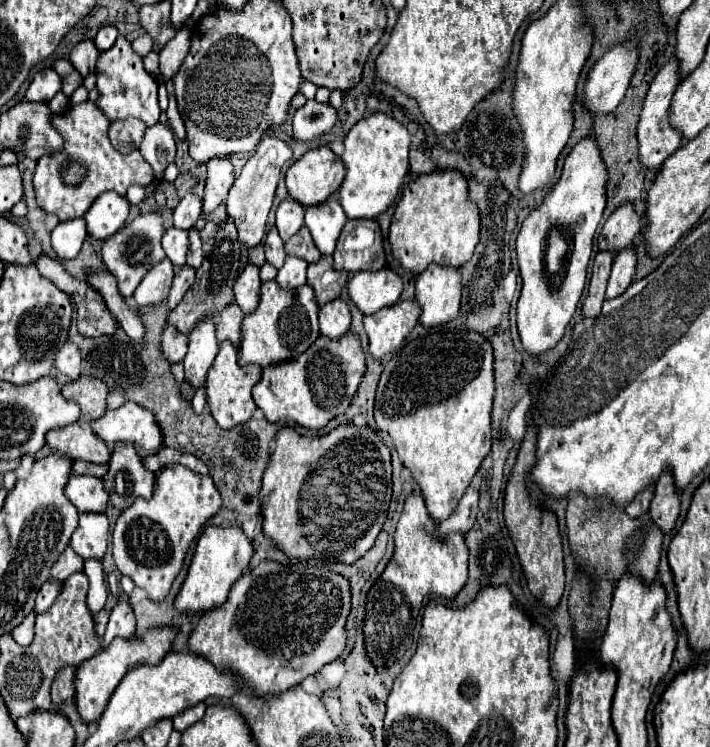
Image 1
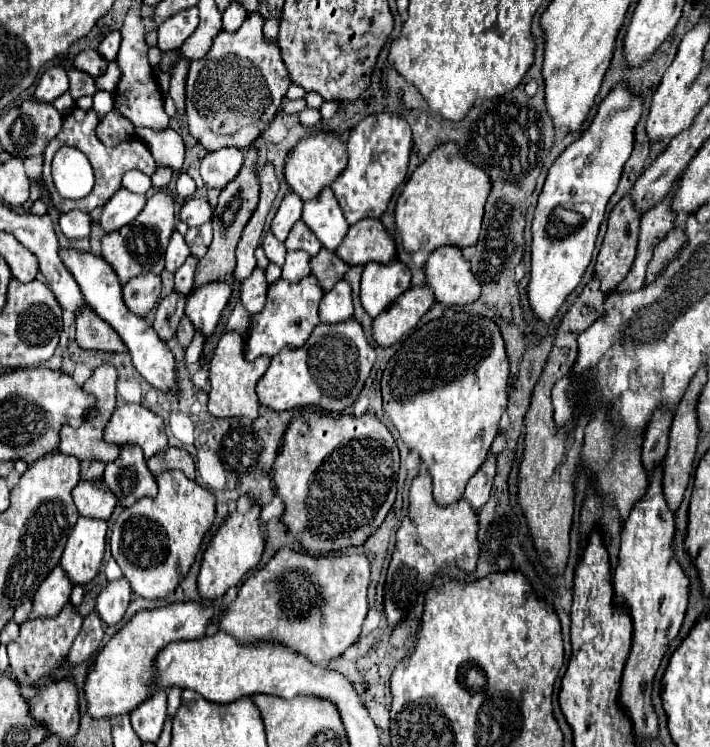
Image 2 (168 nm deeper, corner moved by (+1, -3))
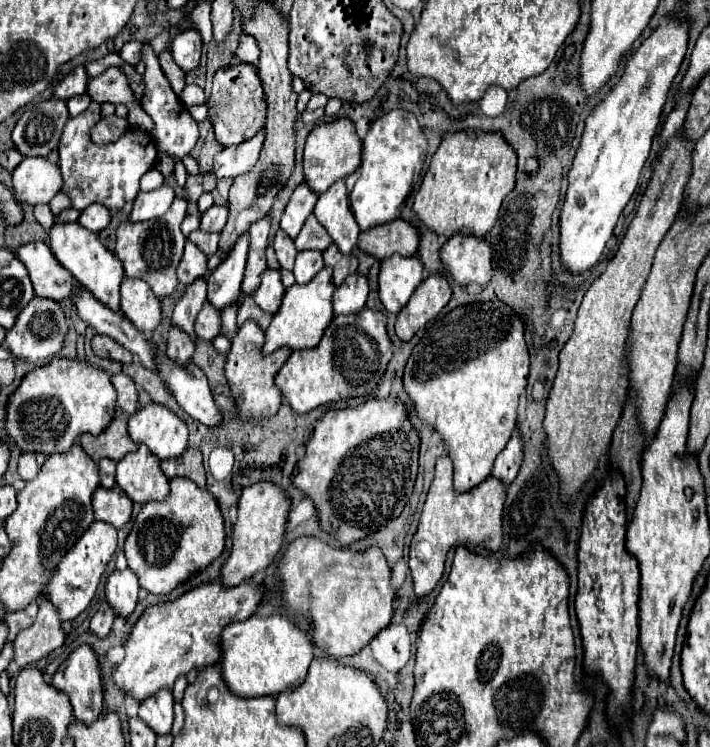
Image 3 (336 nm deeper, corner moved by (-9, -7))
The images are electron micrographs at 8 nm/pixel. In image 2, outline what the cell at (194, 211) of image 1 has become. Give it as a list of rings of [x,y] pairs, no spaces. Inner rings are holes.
[[[190,197],[180,211],[180,221],[184,221],[188,227],[200,227],[202,223],[210,221],[210,217],[212,217],[212,207],[208,205],[206,199],[200,197]]]

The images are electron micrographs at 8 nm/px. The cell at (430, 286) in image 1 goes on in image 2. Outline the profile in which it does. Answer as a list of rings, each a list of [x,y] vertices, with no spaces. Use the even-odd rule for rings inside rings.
[[[456,247],[432,251],[424,271],[426,287],[434,291],[436,303],[444,307],[462,307],[480,297],[480,283],[474,279],[470,263]]]

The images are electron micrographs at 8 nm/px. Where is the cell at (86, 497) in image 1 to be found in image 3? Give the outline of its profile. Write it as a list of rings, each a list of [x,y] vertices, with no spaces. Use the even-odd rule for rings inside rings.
[[[98,487],[92,497],[94,517],[96,521],[104,521],[120,529],[130,521],[132,515],[132,501],[126,497],[126,493],[120,493],[118,489],[104,489]]]

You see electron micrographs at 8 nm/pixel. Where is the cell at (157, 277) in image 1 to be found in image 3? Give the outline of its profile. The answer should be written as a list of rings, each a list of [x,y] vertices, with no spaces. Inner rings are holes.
[[[124,277],[120,285],[120,313],[142,333],[152,333],[160,323],[160,299],[146,281]]]

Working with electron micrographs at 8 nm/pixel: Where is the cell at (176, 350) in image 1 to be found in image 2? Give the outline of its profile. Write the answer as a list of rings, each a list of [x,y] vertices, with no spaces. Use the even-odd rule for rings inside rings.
[[[182,317],[180,325],[178,325],[178,329],[176,329],[176,339],[180,341],[180,345],[188,347],[190,341],[192,341],[192,337],[194,337],[194,327],[192,327],[192,323],[188,321],[188,317]]]

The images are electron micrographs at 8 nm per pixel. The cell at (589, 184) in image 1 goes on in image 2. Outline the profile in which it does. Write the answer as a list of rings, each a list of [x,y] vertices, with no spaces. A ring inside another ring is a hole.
[[[616,85],[610,95],[600,103],[596,117],[578,141],[568,145],[562,155],[552,163],[542,193],[536,203],[532,219],[532,253],[530,253],[530,283],[528,283],[528,305],[534,317],[542,323],[550,323],[566,297],[578,287],[586,267],[590,265],[596,235],[606,213],[610,195],[616,191],[624,163],[628,161],[634,145],[634,127],[640,119],[642,99],[632,95],[624,85]]]

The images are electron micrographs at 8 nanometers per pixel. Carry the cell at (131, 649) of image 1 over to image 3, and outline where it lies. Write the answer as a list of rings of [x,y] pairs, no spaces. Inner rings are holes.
[[[220,581],[202,583],[182,597],[162,603],[162,605],[150,605],[144,615],[138,619],[138,623],[132,627],[132,633],[126,641],[126,657],[114,671],[114,681],[118,687],[122,687],[128,695],[132,695],[136,701],[144,701],[146,697],[154,695],[156,691],[164,687],[174,687],[174,681],[180,675],[186,675],[192,667],[206,667],[218,663],[218,637],[222,635],[222,629],[230,623],[244,621],[250,615],[256,613],[258,605],[264,601],[264,587],[254,581],[244,581],[238,587],[224,587]]]

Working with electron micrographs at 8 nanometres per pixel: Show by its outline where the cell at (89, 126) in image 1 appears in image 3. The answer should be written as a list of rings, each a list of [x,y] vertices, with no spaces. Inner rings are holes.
[[[92,101],[84,113],[68,119],[60,137],[60,169],[64,177],[62,191],[72,199],[72,207],[78,211],[86,209],[92,203],[100,203],[110,211],[120,209],[124,203],[136,197],[136,193],[140,191],[140,177],[148,169],[152,169],[158,159],[158,149],[150,133],[142,133],[136,127],[126,129],[126,133],[110,145],[92,143],[90,129],[98,123],[98,117],[100,105]]]

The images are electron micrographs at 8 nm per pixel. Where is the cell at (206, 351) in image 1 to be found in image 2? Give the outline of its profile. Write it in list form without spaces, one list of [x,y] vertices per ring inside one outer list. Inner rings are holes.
[[[206,283],[204,287],[196,289],[192,297],[186,301],[186,317],[192,321],[194,329],[200,331],[204,337],[210,337],[218,325],[222,309],[230,299],[230,283]]]

